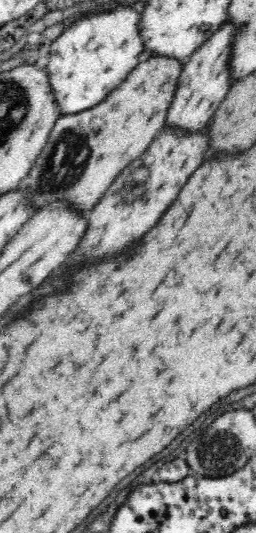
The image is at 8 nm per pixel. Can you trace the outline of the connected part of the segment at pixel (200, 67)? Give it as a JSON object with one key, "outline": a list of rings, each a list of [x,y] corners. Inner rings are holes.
{"outline":[[[226,21],[211,35],[211,38],[208,38],[187,58],[177,80],[175,98],[167,110],[167,118],[165,118],[167,127],[181,129],[185,133],[208,127],[232,85],[229,81],[231,76],[229,62],[232,60],[233,40],[235,40],[235,25]]]}

